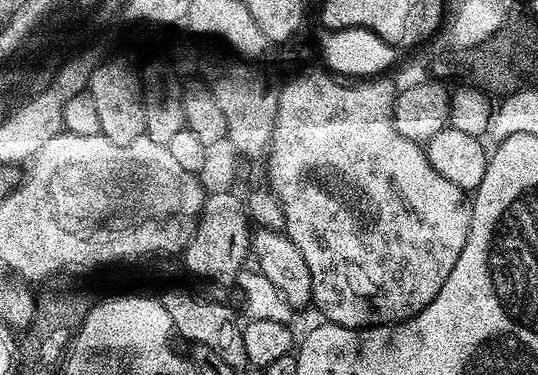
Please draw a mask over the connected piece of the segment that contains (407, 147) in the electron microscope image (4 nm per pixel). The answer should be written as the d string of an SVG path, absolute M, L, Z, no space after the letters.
M330 71L323 72L307 72L304 76L299 76L296 80L291 80L282 85L279 89L279 109L277 110L277 122L273 130L273 138L271 139L270 149L265 157L265 165L267 164L267 180L273 195L281 202L281 206L285 210L286 234L294 244L297 250L301 250L301 255L305 257L305 266L309 266L311 277L313 278L313 294L311 299L314 307L319 307L319 312L324 321L332 324L340 324L346 328L373 328L377 324L396 324L398 320L408 320L411 316L416 316L421 310L425 310L425 306L429 306L429 302L433 302L433 298L437 298L437 293L441 291L441 286L445 286L445 278L449 278L449 273L453 270L453 266L457 266L457 258L461 258L461 250L465 250L465 242L469 238L469 230L471 229L471 200L468 193L463 189L453 186L453 182L446 181L441 178L441 174L437 174L437 170L433 170L433 166L429 166L429 158L425 151L424 145L417 140L405 138L397 130L397 126L391 117L391 107L395 104L396 93L391 92L391 88L387 84L371 84L375 82L344 82L342 79L336 78Z

